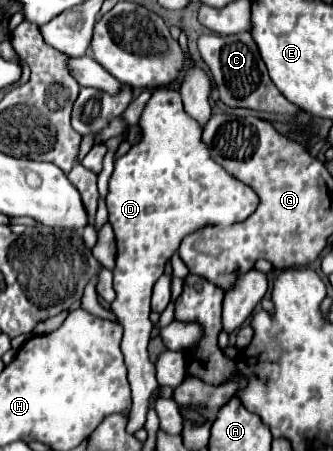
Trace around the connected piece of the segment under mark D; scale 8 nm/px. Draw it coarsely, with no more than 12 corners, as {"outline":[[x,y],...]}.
{"outline":[[153,89],[105,197],[111,311],[145,425],[151,289],[183,237],[245,221],[177,89]]}

